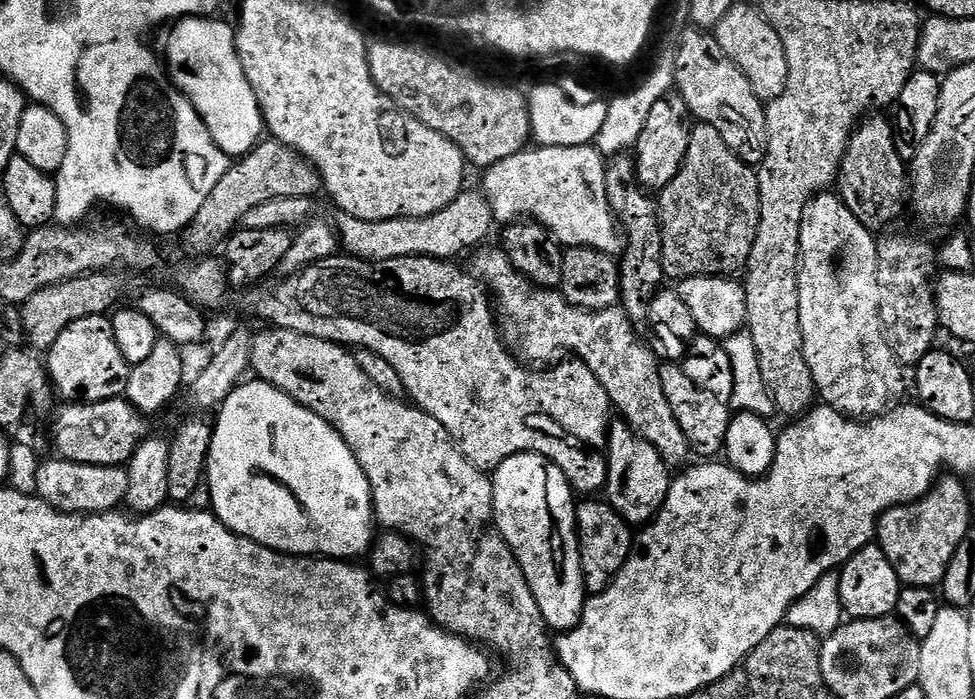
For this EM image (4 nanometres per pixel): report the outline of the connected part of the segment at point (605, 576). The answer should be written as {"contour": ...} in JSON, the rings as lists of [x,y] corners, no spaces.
{"contour":[[[584,498],[576,506],[576,535],[580,537],[580,565],[584,575],[584,591],[605,592],[612,580],[626,566],[634,547],[634,532],[611,504],[600,498]]]}

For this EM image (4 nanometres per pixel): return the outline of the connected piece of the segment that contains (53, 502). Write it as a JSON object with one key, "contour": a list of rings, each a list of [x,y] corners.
{"contour":[[[59,458],[45,459],[38,466],[35,495],[60,512],[89,516],[99,512],[115,512],[124,504],[126,486],[130,486],[128,469],[124,466],[90,466]]]}

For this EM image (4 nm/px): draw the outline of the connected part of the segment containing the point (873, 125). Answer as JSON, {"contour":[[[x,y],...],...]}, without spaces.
{"contour":[[[869,115],[852,133],[852,141],[848,144],[844,160],[840,164],[838,177],[840,199],[852,211],[854,218],[858,218],[858,222],[865,224],[869,230],[877,230],[876,228],[884,228],[887,224],[894,223],[903,214],[904,208],[906,212],[906,201],[910,196],[910,172],[906,161],[898,154],[893,121],[884,116],[887,115]]]}

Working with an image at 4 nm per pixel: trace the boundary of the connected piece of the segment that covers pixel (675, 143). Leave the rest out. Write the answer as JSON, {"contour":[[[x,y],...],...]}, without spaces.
{"contour":[[[669,94],[658,98],[650,110],[650,118],[646,118],[646,126],[642,126],[642,134],[638,134],[638,142],[634,149],[636,173],[643,188],[649,193],[658,194],[682,170],[682,162],[686,158],[686,150],[690,150],[690,134],[694,127],[694,117],[690,106],[679,94]]]}

